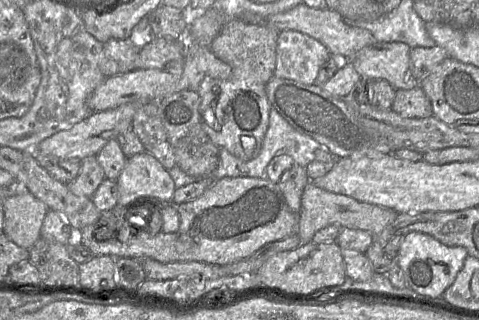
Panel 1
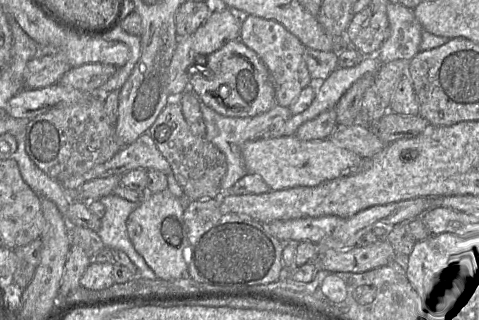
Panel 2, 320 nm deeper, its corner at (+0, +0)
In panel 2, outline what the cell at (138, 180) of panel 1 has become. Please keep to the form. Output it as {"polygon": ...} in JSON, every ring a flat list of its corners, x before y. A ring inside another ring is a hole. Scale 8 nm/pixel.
{"polygon":[[168,189,155,193,145,193,137,208,129,215,126,226,135,250,161,280,176,280,187,276,185,250,189,245,184,222,185,204]]}

